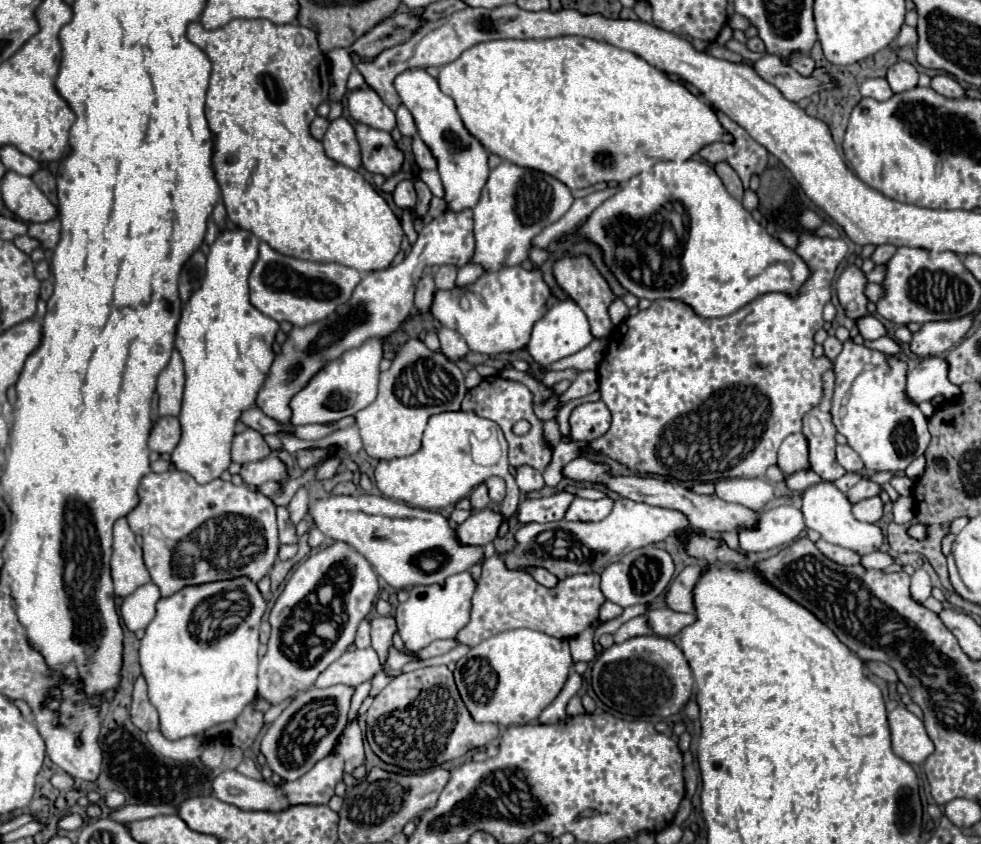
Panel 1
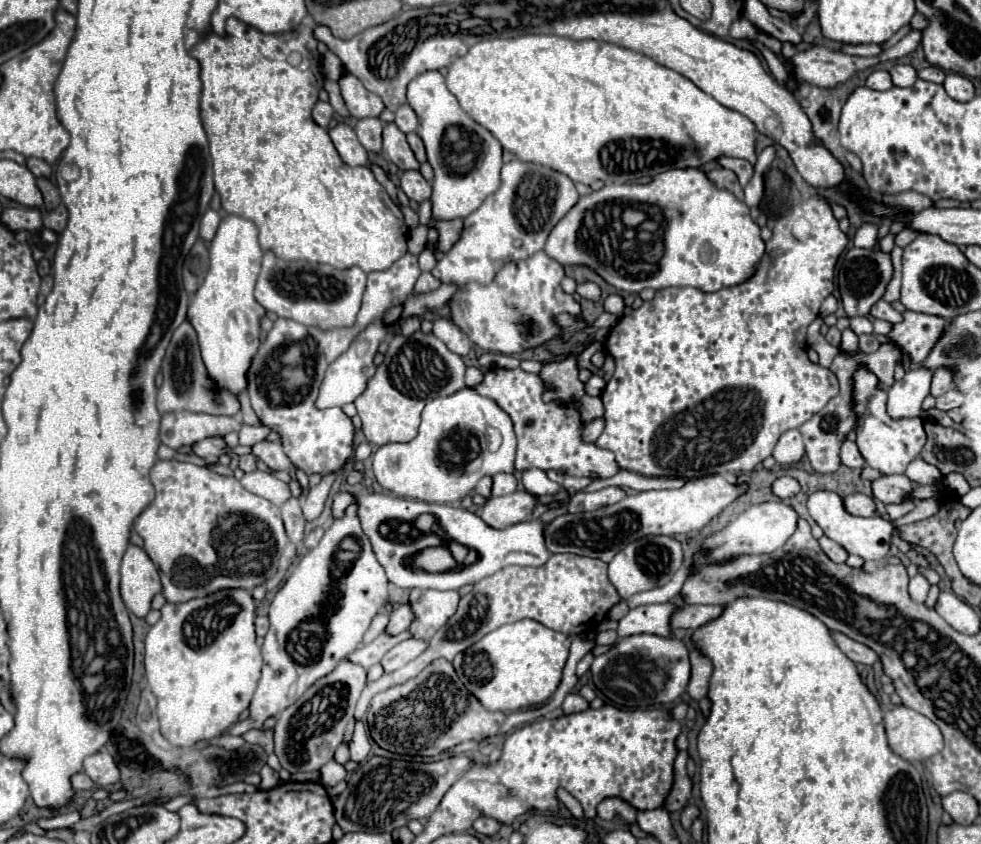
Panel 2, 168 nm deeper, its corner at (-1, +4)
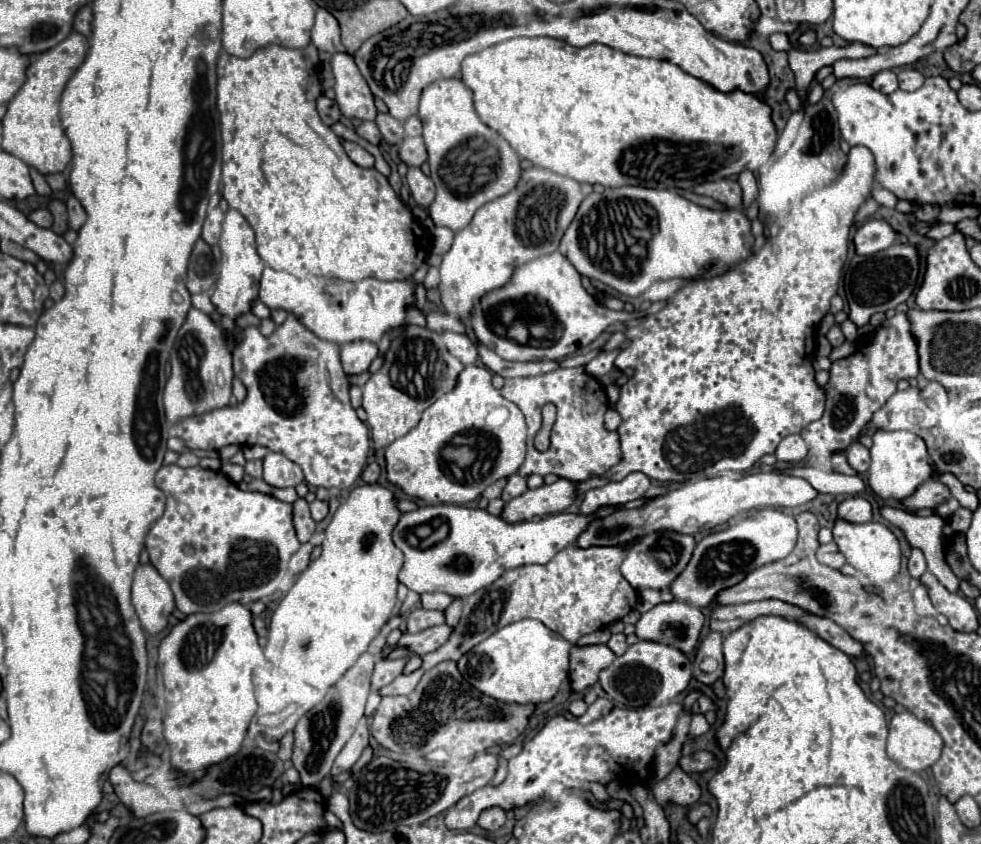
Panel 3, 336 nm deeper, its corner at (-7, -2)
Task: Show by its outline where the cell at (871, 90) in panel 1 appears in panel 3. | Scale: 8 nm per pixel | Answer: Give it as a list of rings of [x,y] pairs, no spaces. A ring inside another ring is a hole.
[[[883,70],[883,72],[875,74],[873,80],[871,80],[871,86],[873,86],[875,90],[883,92],[883,94],[891,94],[891,92],[895,92],[895,90],[899,88],[897,76],[895,76],[893,70]]]

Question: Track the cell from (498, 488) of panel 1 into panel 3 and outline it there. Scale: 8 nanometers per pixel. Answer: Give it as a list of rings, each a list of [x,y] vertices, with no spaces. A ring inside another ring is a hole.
[[[513,474],[513,476],[507,478],[507,486],[505,486],[501,498],[503,498],[505,502],[509,502],[509,500],[521,496],[525,490],[527,490],[527,482],[525,482],[525,478],[519,476],[519,474]]]

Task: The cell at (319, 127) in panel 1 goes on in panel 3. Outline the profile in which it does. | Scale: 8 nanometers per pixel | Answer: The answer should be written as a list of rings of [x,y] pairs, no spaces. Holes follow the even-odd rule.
[[[321,96],[317,100],[317,112],[321,116],[321,120],[327,124],[327,126],[333,126],[335,122],[339,122],[341,118],[341,112],[339,112],[339,106],[335,100],[329,100],[327,96]]]

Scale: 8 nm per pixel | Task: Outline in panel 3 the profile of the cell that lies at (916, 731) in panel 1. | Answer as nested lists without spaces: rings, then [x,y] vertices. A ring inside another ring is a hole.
[[[911,712],[895,714],[889,722],[887,754],[907,770],[921,772],[933,766],[939,760],[943,746],[945,742],[939,732]]]

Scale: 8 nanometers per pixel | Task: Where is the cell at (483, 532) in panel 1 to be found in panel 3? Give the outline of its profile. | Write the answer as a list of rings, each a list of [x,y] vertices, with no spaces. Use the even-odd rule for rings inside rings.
[[[559,478],[551,486],[527,490],[525,494],[509,500],[501,512],[501,518],[509,524],[519,524],[533,520],[533,516],[559,514],[571,506],[575,494],[575,484],[571,480]]]

